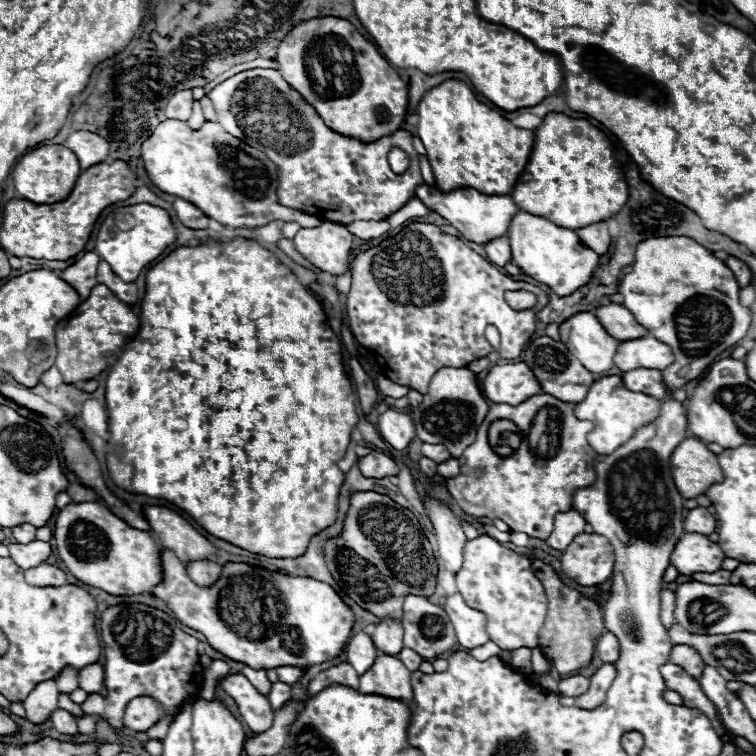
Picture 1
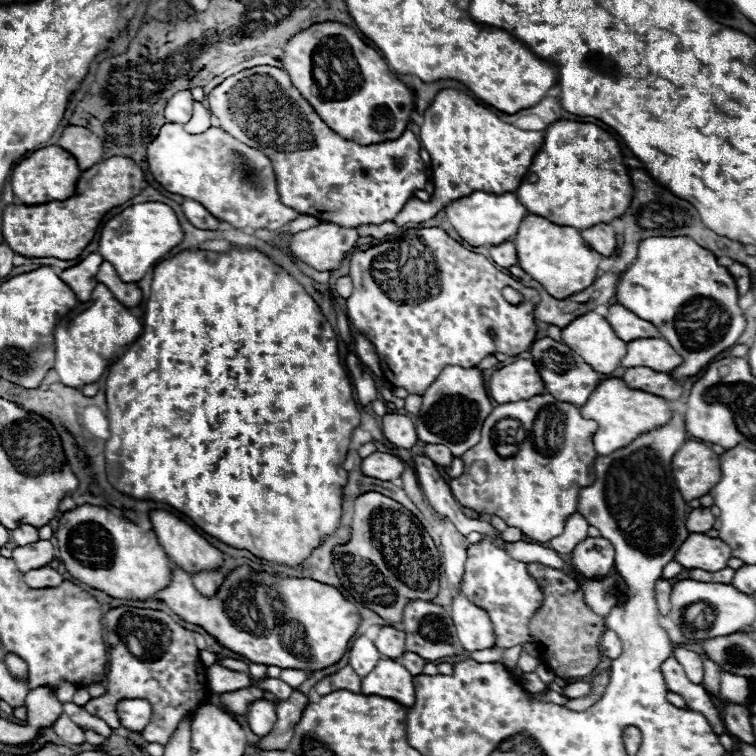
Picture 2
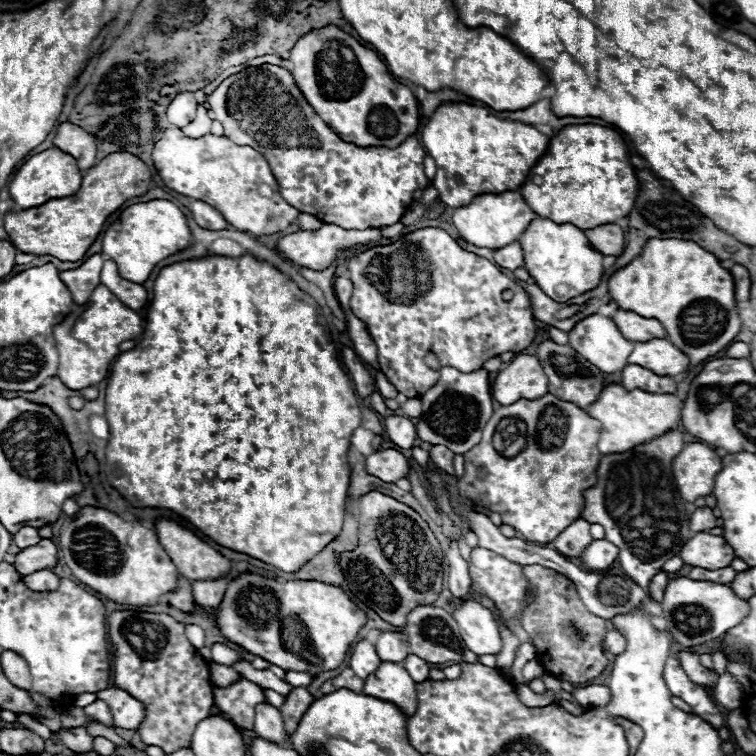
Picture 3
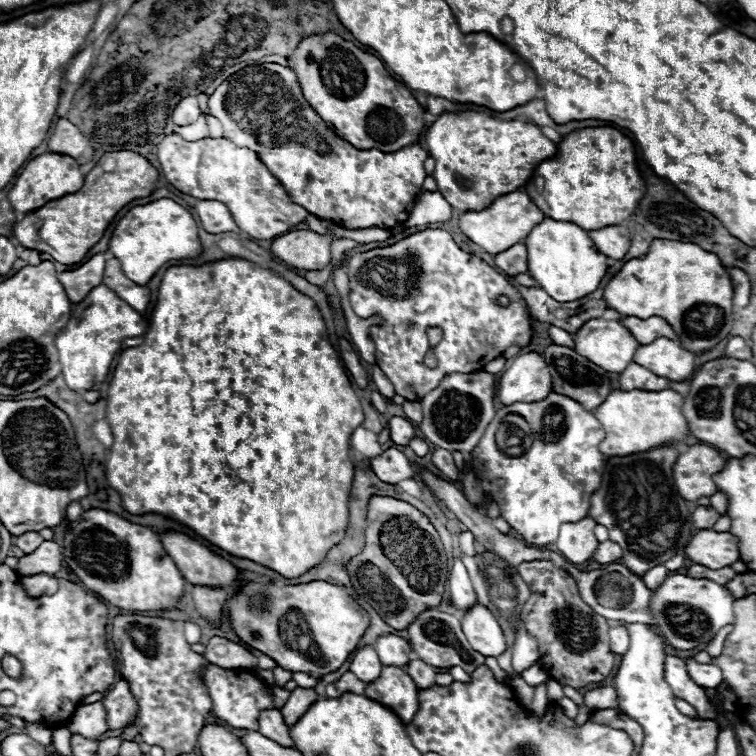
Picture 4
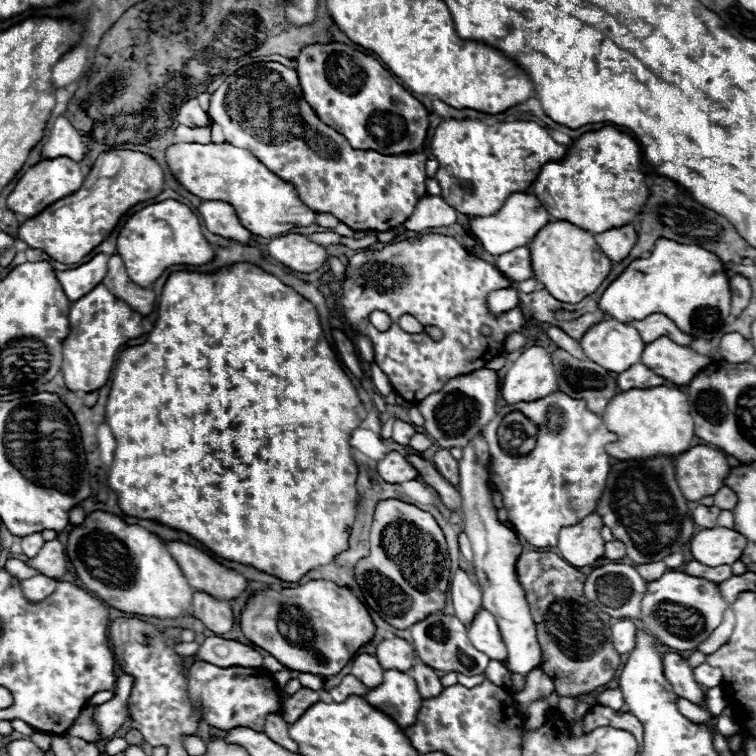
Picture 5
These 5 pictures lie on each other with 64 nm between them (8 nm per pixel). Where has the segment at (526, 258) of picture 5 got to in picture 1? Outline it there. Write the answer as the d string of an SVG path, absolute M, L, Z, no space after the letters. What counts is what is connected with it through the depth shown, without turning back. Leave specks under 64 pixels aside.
M500 236L500 238L494 238L494 240L486 242L484 250L486 250L488 260L494 262L494 264L498 264L498 266L504 266L506 262L512 260L512 256L510 256L510 244L508 244L506 236Z

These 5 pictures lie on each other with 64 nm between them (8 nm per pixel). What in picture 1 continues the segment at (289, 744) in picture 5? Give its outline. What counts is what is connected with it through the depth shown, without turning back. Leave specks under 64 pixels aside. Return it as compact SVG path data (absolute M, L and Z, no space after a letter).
M228 674L220 680L224 692L234 700L242 722L256 734L272 726L274 712L264 694L260 694L242 674Z

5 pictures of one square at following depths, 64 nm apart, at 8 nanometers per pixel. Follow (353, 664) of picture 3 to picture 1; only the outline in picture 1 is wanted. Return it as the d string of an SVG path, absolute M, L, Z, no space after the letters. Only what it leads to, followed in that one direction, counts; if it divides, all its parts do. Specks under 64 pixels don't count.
M354 632L346 644L346 658L358 674L364 674L378 654L380 650L372 644L372 638L366 632Z

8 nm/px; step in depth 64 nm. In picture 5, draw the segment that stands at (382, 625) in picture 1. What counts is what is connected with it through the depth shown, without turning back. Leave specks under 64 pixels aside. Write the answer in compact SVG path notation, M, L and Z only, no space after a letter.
M392 638L392 640L382 640L376 646L376 658L380 660L380 666L384 670L388 668L400 668L400 672L408 672L414 664L416 658L414 656L414 648L402 640L402 638Z

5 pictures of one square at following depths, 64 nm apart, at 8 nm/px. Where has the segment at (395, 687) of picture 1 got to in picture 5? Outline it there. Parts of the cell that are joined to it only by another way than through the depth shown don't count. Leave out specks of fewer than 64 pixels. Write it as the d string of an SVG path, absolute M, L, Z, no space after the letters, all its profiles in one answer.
M386 670L382 684L368 690L364 698L394 718L400 728L408 728L416 722L416 714L422 704L414 678L400 670Z

